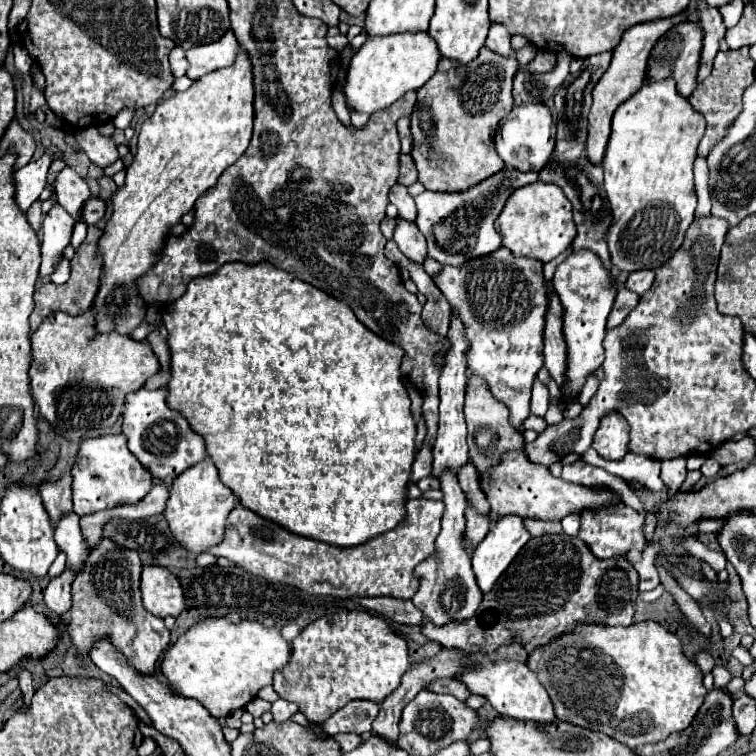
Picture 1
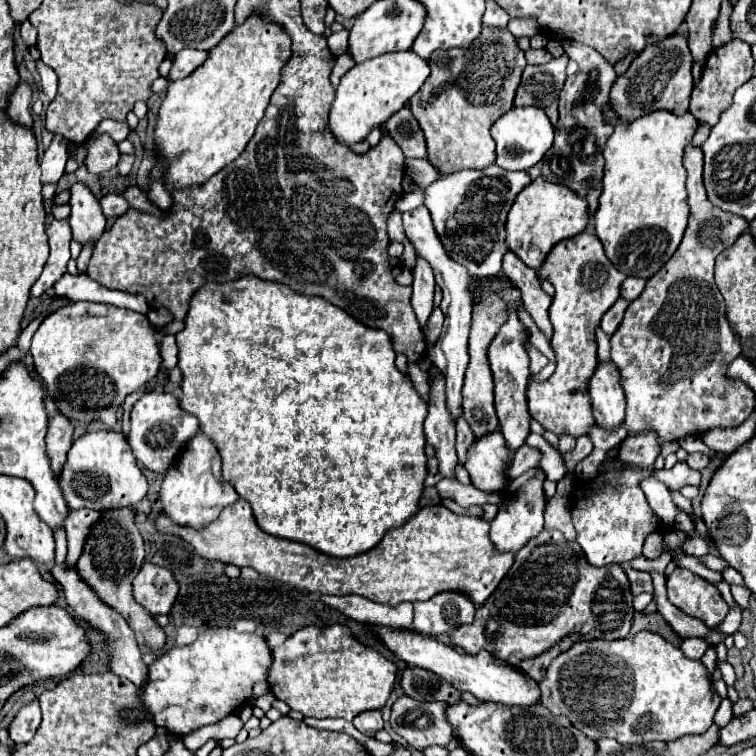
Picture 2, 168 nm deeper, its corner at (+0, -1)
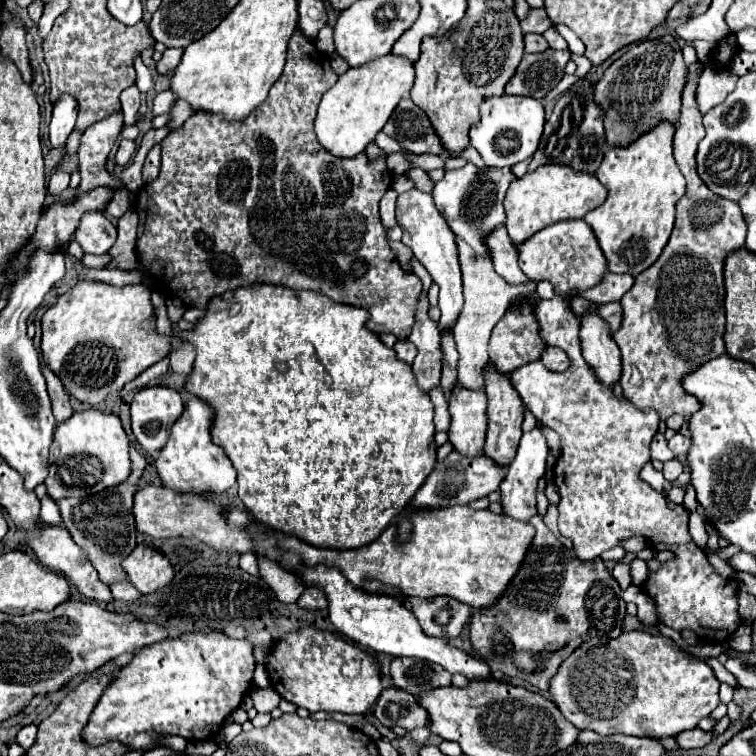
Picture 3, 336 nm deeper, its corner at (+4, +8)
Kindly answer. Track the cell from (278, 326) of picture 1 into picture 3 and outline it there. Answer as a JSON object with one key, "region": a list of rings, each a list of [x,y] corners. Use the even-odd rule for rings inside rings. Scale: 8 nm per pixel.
{"region":[[[261,284],[237,288],[233,292],[225,292],[223,296],[213,298],[209,302],[209,308],[205,310],[205,318],[195,324],[195,330],[179,332],[179,338],[191,342],[197,352],[193,372],[187,382],[187,390],[207,400],[215,408],[215,424],[211,428],[213,442],[225,450],[227,458],[233,462],[237,470],[239,500],[251,510],[255,520],[263,522],[271,530],[287,532],[289,536],[297,536],[299,540],[317,548],[347,550],[361,548],[377,540],[381,532],[389,524],[393,524],[391,520],[395,520],[395,516],[399,516],[403,508],[413,500],[415,492],[423,486],[423,482],[427,480],[437,462],[437,444],[433,440],[433,404],[427,392],[419,392],[411,366],[397,360],[395,350],[387,348],[377,334],[365,328],[365,318],[367,314],[363,308],[337,304],[333,300],[327,300],[327,296],[323,294],[305,290],[297,292],[285,286]]]}

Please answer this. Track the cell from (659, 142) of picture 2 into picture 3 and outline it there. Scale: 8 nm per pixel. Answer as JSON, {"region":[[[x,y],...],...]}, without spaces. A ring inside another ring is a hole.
{"region":[[[663,122],[627,148],[611,148],[595,176],[609,190],[607,200],[583,218],[607,258],[607,270],[637,276],[663,252],[675,222],[675,204],[685,194],[685,178],[673,158],[675,126]]]}

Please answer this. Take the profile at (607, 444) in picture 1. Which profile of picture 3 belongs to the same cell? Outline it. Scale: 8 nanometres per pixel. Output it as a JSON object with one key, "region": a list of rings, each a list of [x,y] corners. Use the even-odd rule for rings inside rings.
{"region":[[[595,308],[581,316],[579,340],[585,362],[593,368],[603,384],[613,386],[621,376],[621,352],[611,336],[609,324]]]}

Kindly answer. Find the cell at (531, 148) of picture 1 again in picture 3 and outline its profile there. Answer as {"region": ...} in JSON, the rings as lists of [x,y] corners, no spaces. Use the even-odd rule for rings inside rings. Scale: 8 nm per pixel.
{"region":[[[491,96],[481,104],[479,120],[473,124],[469,132],[471,146],[483,156],[489,166],[505,168],[513,166],[521,160],[527,160],[535,154],[545,124],[543,104],[529,96]]]}

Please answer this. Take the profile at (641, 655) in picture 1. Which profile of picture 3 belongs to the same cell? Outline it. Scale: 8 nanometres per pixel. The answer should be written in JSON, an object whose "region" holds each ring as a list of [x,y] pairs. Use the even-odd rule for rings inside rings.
{"region":[[[623,632],[615,640],[601,642],[591,638],[583,642],[559,668],[551,680],[549,694],[563,716],[579,730],[593,730],[599,734],[629,734],[629,736],[677,736],[683,730],[691,730],[701,718],[707,718],[719,704],[719,680],[711,666],[681,650],[671,638],[653,636],[647,632]]]}

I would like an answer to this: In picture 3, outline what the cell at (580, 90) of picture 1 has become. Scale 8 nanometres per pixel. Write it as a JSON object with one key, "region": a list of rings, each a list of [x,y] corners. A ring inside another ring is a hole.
{"region":[[[587,80],[575,82],[565,94],[559,96],[555,102],[553,114],[545,124],[545,132],[541,138],[541,144],[529,160],[523,160],[515,164],[511,170],[515,172],[517,178],[523,174],[543,166],[543,164],[567,164],[573,166],[575,170],[585,170],[585,172],[595,172],[607,152],[607,142],[605,142],[605,130],[603,130],[603,110],[593,102],[593,86]]]}

